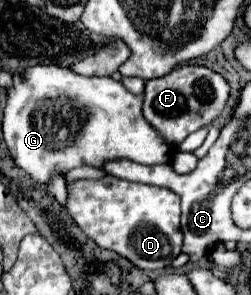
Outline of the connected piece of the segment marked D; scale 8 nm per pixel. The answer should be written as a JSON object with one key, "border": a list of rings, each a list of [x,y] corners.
{"border":[[[104,176],[100,180],[80,180],[68,186],[66,210],[74,218],[74,222],[84,230],[84,234],[92,238],[100,248],[118,252],[142,270],[168,268],[172,260],[182,252],[184,234],[180,232],[180,196],[176,196],[168,188],[118,180],[114,176]]]}

